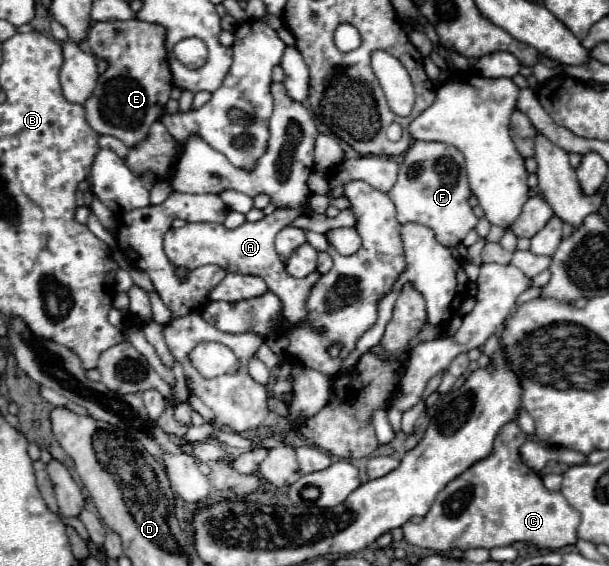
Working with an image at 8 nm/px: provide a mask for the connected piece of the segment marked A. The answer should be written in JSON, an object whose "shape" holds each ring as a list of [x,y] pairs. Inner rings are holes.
{"shape":[[[277,208],[273,214],[265,216],[259,222],[245,222],[239,228],[227,230],[223,224],[185,224],[183,228],[171,228],[165,234],[165,242],[163,242],[163,250],[167,254],[167,258],[175,264],[175,266],[183,266],[183,268],[199,268],[205,264],[215,264],[221,266],[227,272],[237,272],[237,274],[255,274],[261,276],[269,290],[273,294],[277,294],[277,298],[281,298],[281,314],[287,320],[287,324],[297,326],[297,324],[305,324],[307,322],[307,298],[309,298],[309,290],[315,286],[317,278],[321,278],[319,272],[309,274],[307,278],[291,278],[285,272],[285,264],[279,264],[279,256],[275,252],[275,236],[281,228],[289,226],[291,220],[295,220],[297,216],[301,216],[303,210],[291,210],[291,208]]]}

